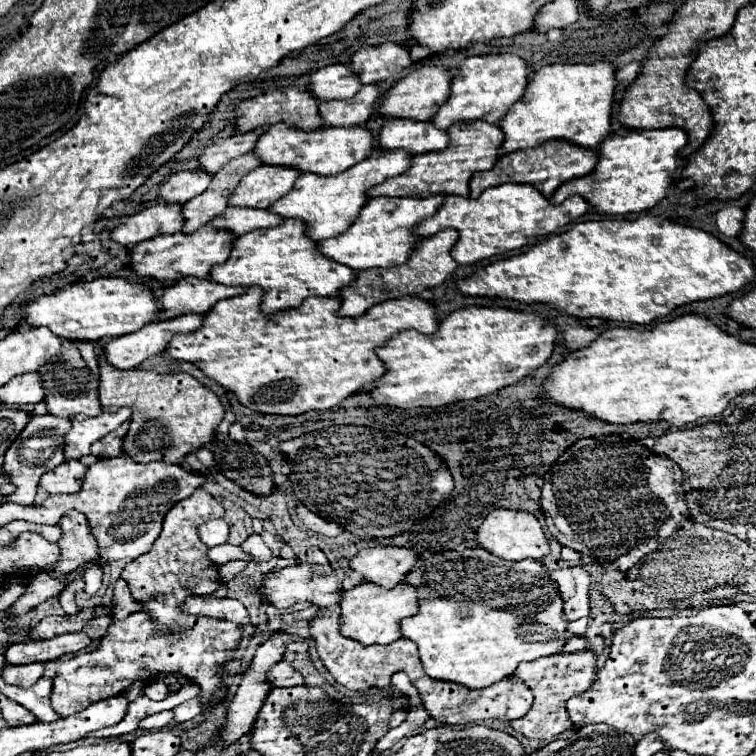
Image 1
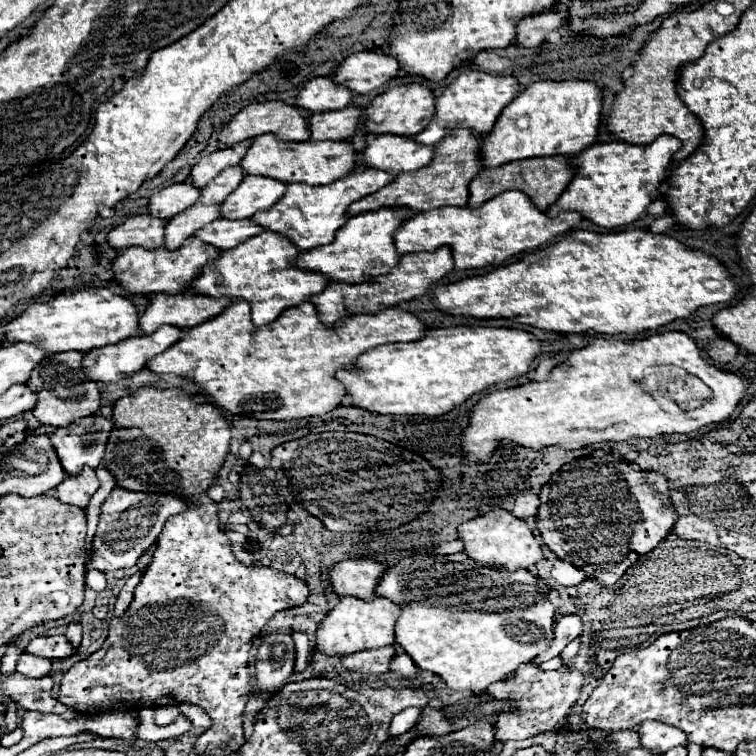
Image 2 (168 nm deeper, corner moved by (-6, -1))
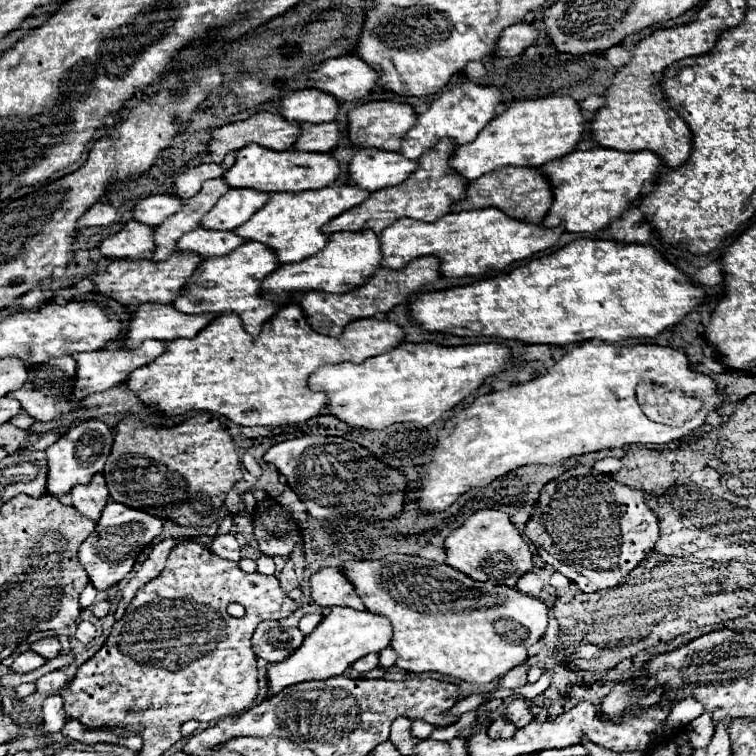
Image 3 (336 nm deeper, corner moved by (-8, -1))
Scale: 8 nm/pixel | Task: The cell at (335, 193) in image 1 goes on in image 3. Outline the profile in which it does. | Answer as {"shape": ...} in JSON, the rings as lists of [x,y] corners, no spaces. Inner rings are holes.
{"shape":[[[329,185],[321,191],[299,193],[273,193],[269,203],[261,207],[247,223],[237,227],[237,235],[249,241],[261,241],[277,251],[281,263],[295,263],[307,259],[327,245],[329,235],[321,231],[333,217],[363,203],[371,193],[357,185]]]}

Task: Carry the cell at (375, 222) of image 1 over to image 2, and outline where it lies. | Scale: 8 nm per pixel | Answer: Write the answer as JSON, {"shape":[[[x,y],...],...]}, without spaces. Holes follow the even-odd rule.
{"shape":[[[379,209],[379,211],[367,211],[357,217],[351,217],[339,231],[335,233],[333,243],[315,247],[315,251],[305,251],[295,259],[295,267],[301,271],[313,271],[329,277],[329,281],[337,283],[365,283],[373,277],[387,275],[399,261],[399,255],[393,245],[393,235],[395,231],[403,225],[405,219],[413,217],[411,211],[407,209]]]}

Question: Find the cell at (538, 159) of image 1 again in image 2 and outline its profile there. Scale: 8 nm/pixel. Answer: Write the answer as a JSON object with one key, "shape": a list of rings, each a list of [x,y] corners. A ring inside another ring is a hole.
{"shape":[[[533,157],[533,159],[523,159],[523,161],[511,161],[493,169],[481,169],[479,175],[469,183],[467,207],[477,209],[485,201],[493,199],[495,195],[509,191],[509,189],[517,189],[517,191],[523,191],[539,211],[547,211],[547,207],[553,205],[557,197],[563,193],[563,189],[569,185],[571,173],[573,173],[573,167],[567,157]]]}

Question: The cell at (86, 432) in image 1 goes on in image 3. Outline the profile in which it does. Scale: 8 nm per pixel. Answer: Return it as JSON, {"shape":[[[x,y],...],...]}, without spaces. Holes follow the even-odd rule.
{"shape":[[[89,419],[73,427],[69,433],[65,433],[57,443],[53,443],[47,449],[47,465],[49,465],[47,491],[51,495],[65,495],[71,491],[73,485],[89,483],[89,479],[95,473],[103,471],[111,445],[113,445],[113,429],[99,419]]]}

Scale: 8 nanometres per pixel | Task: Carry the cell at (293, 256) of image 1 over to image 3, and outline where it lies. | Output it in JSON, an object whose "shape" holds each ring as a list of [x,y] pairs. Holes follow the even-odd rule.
{"shape":[[[245,241],[241,247],[231,251],[223,257],[209,257],[205,259],[195,273],[187,279],[181,295],[175,299],[175,307],[185,313],[229,313],[235,311],[245,325],[245,331],[251,335],[259,335],[261,327],[271,315],[275,315],[283,303],[269,301],[263,295],[263,279],[271,275],[271,271],[277,267],[277,255],[271,247],[265,247],[265,243],[257,241]]]}

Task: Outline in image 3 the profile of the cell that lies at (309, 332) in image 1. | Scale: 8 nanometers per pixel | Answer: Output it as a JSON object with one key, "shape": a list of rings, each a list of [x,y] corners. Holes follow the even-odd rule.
{"shape":[[[297,303],[283,305],[277,315],[273,315],[265,325],[261,335],[249,335],[235,313],[217,315],[199,335],[193,339],[173,339],[167,343],[167,351],[159,355],[153,363],[139,367],[127,379],[127,385],[141,397],[147,405],[155,405],[167,415],[177,415],[185,411],[211,411],[229,417],[237,425],[267,425],[267,427],[285,427],[305,423],[311,417],[317,417],[325,405],[327,395],[323,391],[313,391],[309,387],[309,375],[325,363],[343,363],[353,361],[361,363],[369,357],[387,353],[403,341],[403,329],[395,321],[381,319],[355,319],[351,321],[339,339],[329,335],[319,335],[307,323],[303,309]]]}

